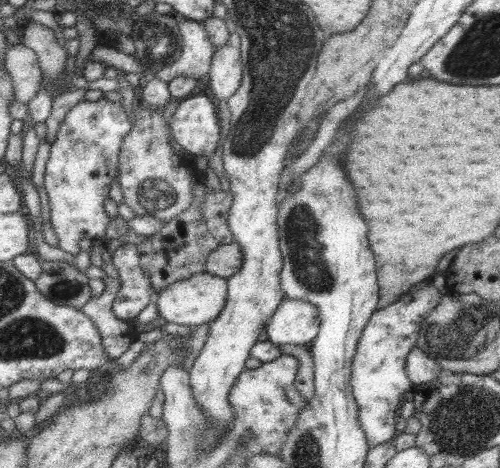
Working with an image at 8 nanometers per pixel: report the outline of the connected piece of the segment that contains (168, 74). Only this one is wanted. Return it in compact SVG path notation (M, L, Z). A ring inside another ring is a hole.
M176 16L183 46L179 58L160 68L155 78L168 84L177 77L200 79L208 73L215 48L201 22Z

